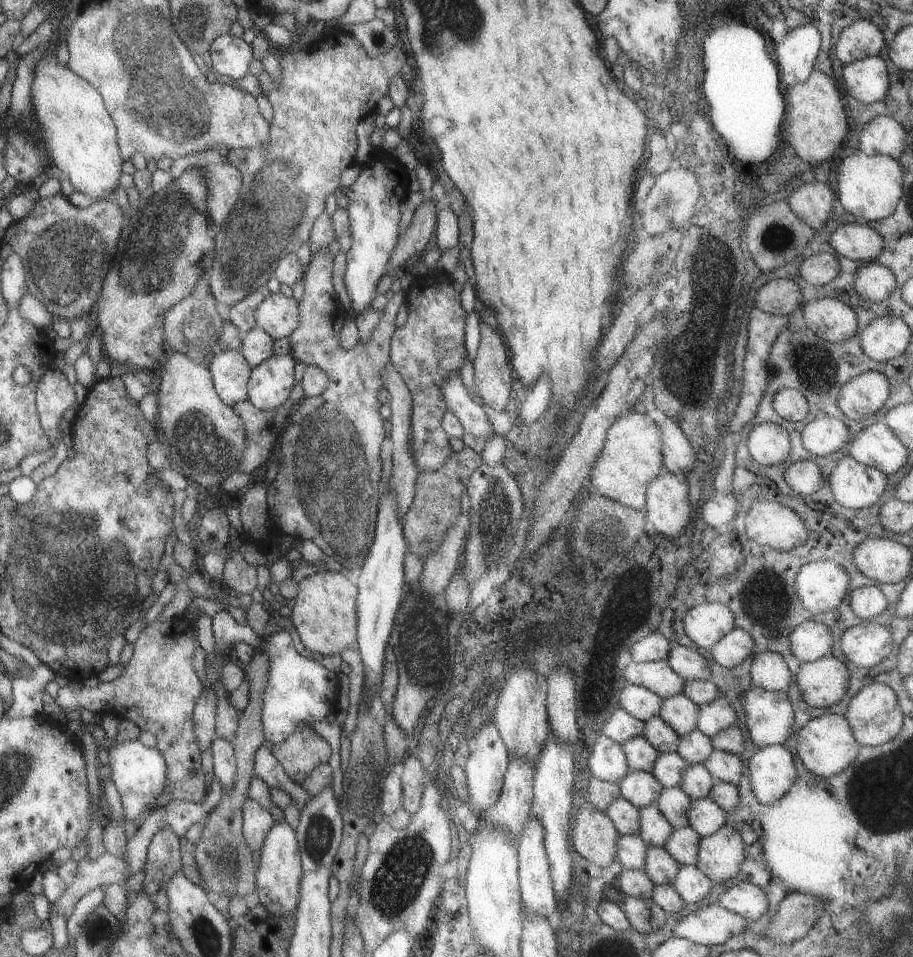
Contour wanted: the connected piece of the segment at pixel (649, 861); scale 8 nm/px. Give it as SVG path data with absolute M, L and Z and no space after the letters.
M647 846L643 872L649 876L649 880L655 886L671 886L679 872L679 862L675 858L671 858L671 854L667 850Z

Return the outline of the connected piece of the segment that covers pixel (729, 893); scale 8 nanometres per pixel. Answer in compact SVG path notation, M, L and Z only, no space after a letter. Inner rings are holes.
M739 882L739 884L727 888L717 900L717 906L723 906L729 912L735 912L735 914L747 918L749 922L763 916L767 912L769 904L771 902L765 896L765 892L751 882Z

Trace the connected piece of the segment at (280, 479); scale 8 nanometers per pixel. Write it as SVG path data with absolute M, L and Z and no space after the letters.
M323 246L317 254L313 254L313 258L311 258L311 262L305 266L305 274L303 274L303 288L305 288L305 292L303 292L303 296L301 296L301 300L297 300L299 302L299 326L297 326L297 330L293 330L287 338L289 338L289 346L291 346L291 358L295 360L295 362L305 362L307 366L317 366L317 368L321 368L325 374L327 374L327 388L323 390L323 394L321 394L321 398L323 398L323 404L321 404L321 408L317 408L313 414L309 414L309 416L301 416L299 414L299 410L295 410L291 416L289 416L289 426L285 426L285 430L281 432L281 436L279 436L279 454L281 454L281 466L279 466L279 470L277 470L277 474L275 474L275 478L271 476L271 484L269 484L269 488L267 488L267 506L269 506L269 518L273 518L273 520L277 520L277 526L279 526L279 532L281 534L285 534L285 536L291 536L293 540L309 540L309 542L313 542L313 546L315 548L321 548L323 552L325 552L325 556L327 558L331 558L331 560L335 560L335 562L339 562L341 566L343 566L343 574L345 576L355 576L357 574L357 570L361 568L361 564L363 564L363 560L365 560L365 556L367 556L367 552L369 552L369 546L371 546L371 542L373 542L373 536L375 536L375 518L377 518L377 504L379 504L379 496L381 496L381 490L379 490L379 474L381 474L381 466L379 466L379 444L383 442L383 418L381 418L381 414L379 414L379 400L377 400L377 392L383 388L383 372L385 372L385 368L387 368L387 364L389 364L389 344L391 344L391 336L393 336L393 332L397 330L397 326L395 326L395 314L397 314L397 308L407 300L407 294L403 292L403 290L399 290L397 294L393 294L391 298L389 298L389 302L385 304L385 308L383 308L383 316L379 318L379 322L375 324L375 328L371 330L371 338L365 342L365 344L357 344L355 348L351 348L351 350L343 350L341 346L339 346L339 330L341 330L341 326L343 326L343 322L345 322L345 318L347 318L347 310L343 308L343 304L339 302L339 298L337 298L337 294L335 294L335 290L333 290L333 284L331 284L331 272L333 272L333 268L331 268L331 264L333 264L333 256L329 254L329 250L327 250L327 246Z

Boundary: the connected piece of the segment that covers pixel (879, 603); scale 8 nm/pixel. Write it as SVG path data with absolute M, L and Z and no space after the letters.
M863 586L849 592L849 606L861 622L869 622L869 618L881 614L883 610L889 610L885 594L875 586Z

